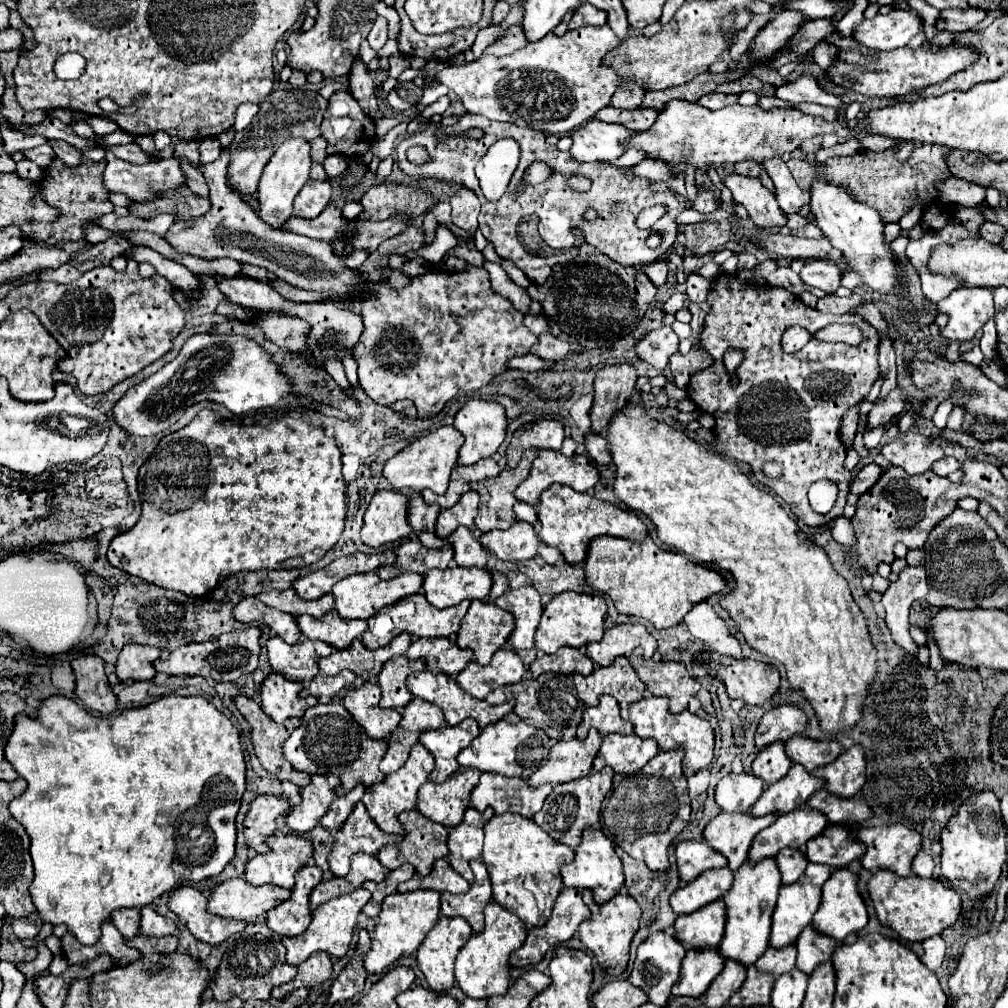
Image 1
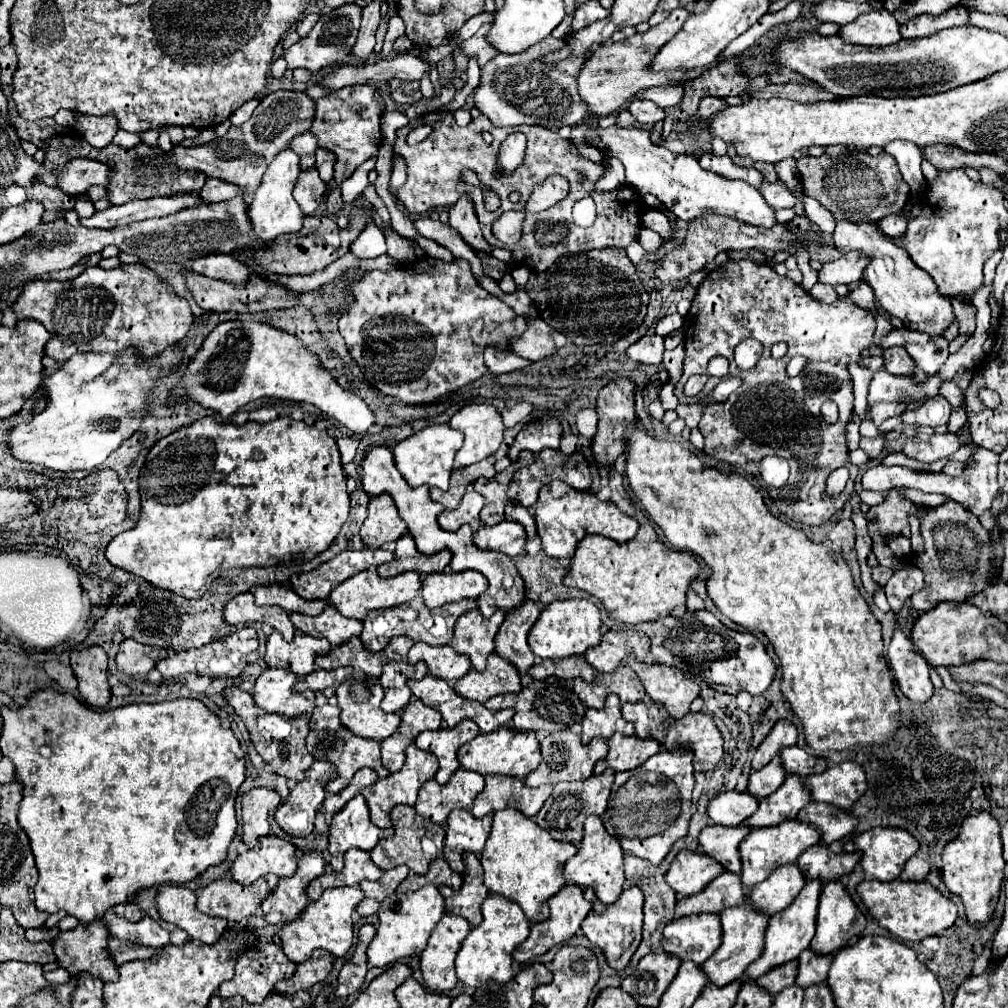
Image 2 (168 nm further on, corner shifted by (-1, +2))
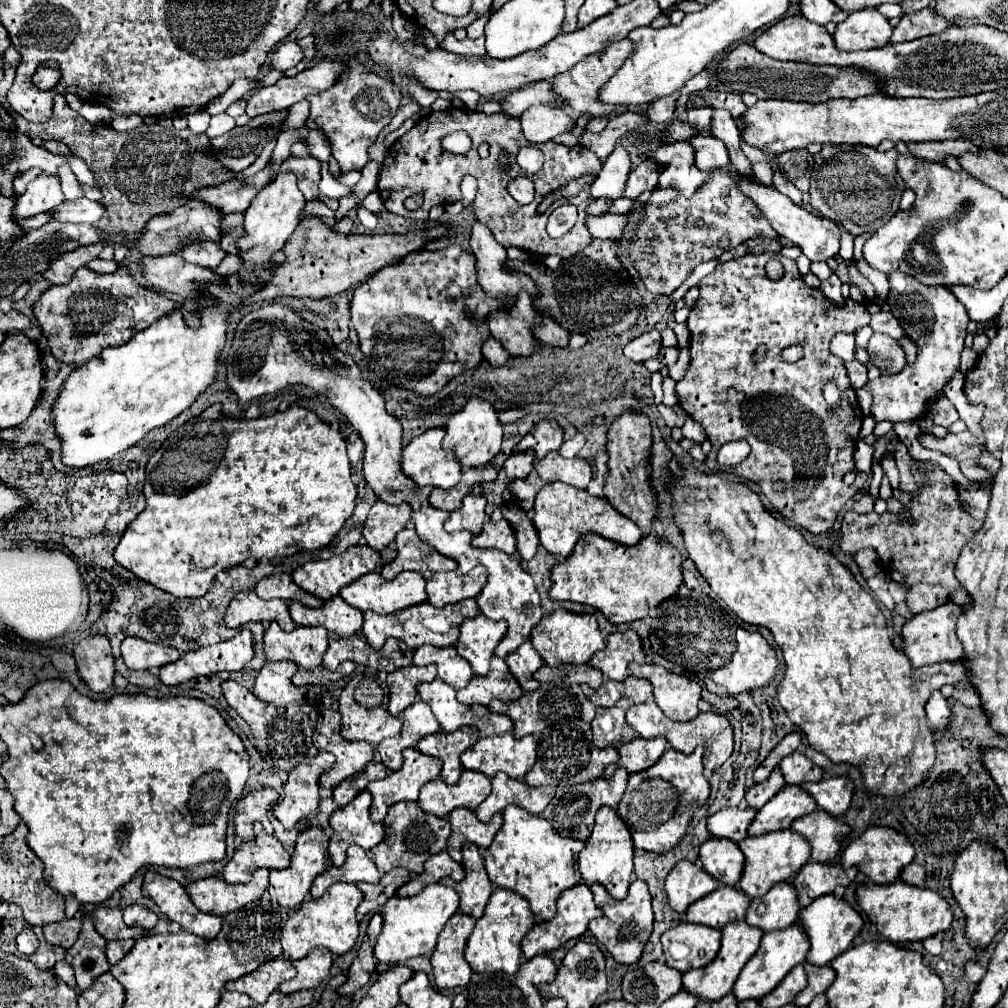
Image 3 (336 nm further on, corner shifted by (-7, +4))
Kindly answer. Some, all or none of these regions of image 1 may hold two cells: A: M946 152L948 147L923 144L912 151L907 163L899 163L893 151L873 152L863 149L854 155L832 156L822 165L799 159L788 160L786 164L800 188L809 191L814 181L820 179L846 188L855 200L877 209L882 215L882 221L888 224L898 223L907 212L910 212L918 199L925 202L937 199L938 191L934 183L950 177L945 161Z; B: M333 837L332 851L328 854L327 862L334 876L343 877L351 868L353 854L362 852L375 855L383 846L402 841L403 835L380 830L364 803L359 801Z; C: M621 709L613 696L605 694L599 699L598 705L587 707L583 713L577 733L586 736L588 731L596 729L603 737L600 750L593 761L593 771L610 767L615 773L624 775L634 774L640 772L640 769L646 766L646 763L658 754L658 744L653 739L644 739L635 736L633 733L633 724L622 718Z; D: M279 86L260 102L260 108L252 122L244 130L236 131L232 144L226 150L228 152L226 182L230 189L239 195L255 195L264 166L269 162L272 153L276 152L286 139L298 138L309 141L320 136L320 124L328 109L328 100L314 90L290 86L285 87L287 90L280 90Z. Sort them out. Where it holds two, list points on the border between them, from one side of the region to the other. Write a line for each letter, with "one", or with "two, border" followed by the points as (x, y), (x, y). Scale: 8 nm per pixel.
A: one
B: one
C: two, border (632, 733), (612, 732), (607, 733), (603, 737)
D: one

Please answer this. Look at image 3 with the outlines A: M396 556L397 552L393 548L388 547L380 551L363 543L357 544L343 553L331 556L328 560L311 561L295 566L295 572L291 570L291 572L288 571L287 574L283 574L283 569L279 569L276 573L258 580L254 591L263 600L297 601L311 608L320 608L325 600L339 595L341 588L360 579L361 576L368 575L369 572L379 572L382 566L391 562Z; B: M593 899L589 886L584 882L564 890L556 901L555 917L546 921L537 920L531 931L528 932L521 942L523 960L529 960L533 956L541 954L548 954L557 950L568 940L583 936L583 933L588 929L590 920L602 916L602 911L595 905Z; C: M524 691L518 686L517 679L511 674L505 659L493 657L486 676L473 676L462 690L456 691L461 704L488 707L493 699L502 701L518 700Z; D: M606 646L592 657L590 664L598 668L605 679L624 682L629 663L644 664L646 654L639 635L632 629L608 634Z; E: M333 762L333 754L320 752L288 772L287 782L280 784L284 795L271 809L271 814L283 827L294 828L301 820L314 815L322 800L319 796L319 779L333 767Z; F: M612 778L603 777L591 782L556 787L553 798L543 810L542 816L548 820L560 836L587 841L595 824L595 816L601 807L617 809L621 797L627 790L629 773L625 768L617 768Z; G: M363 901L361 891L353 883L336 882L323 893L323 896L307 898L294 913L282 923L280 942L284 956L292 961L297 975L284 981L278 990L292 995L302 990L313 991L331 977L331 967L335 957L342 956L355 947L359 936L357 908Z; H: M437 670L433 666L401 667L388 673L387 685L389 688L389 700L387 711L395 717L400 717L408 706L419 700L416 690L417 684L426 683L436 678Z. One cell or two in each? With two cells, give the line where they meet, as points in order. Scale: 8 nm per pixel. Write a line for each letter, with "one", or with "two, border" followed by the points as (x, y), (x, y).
A: two, border (291, 572), (292, 580), (299, 587), (323, 601)
B: one
C: one
D: one
E: one
F: one
G: two, border (335, 956), (324, 946), (318, 946), (310, 950), (303, 957), (292, 961)
H: one

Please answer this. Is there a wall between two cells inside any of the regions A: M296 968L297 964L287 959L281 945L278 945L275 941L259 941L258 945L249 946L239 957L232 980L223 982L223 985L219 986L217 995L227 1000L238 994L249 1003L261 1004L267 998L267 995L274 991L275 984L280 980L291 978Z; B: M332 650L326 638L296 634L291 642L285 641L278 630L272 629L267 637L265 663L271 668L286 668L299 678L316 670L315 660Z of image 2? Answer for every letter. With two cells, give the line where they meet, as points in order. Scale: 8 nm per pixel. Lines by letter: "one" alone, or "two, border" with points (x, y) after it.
A: one
B: one

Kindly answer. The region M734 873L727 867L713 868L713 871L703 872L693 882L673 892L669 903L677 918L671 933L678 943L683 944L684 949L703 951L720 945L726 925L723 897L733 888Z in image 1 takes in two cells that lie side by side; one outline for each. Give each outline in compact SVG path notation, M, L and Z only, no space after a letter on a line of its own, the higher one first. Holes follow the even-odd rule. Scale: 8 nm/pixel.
M727 867L703 872L693 882L673 892L669 901L672 911L675 915L689 915L723 899L730 888L733 888L734 873Z
M720 899L693 914L677 915L671 933L684 949L712 950L722 941L725 919L726 908L723 899Z

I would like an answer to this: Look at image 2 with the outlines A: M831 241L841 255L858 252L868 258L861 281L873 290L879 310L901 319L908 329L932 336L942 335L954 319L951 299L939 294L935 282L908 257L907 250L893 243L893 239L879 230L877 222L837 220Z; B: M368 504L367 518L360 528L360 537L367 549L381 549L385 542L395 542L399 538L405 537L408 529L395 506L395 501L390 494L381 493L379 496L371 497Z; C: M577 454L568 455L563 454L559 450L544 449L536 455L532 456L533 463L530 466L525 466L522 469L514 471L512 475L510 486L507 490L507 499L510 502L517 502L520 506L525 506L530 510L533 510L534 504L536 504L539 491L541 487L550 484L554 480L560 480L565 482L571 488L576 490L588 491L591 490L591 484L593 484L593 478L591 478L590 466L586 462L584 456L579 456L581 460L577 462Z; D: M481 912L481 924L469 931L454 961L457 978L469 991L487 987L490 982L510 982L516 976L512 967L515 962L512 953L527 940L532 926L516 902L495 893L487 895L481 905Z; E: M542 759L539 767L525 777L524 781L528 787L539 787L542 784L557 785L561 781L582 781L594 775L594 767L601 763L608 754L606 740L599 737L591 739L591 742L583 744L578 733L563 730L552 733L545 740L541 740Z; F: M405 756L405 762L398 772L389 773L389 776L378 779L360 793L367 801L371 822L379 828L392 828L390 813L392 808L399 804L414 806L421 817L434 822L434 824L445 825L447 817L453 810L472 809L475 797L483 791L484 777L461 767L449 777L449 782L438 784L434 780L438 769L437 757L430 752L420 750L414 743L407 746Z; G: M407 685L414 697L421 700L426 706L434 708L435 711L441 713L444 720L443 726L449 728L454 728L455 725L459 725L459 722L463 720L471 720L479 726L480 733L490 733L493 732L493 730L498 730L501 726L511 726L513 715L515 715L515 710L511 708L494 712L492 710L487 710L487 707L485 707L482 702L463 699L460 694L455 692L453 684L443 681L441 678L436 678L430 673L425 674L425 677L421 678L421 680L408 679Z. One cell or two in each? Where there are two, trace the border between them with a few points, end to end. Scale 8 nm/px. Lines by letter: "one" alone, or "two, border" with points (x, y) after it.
A: one
B: one
C: one
D: one
E: one
F: two, border (433, 779), (427, 779), (420, 786), (414, 806)
G: one

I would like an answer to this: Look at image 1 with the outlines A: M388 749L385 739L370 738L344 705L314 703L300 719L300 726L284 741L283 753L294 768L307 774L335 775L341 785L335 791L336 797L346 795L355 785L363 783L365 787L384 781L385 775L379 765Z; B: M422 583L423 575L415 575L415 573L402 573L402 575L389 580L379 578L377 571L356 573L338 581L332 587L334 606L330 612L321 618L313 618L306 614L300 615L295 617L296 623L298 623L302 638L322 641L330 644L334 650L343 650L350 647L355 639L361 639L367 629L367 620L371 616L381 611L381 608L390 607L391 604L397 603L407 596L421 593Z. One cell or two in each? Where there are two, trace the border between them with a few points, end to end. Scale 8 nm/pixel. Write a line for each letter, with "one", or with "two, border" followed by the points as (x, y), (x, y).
A: one
B: two, border (332, 609), (346, 619), (358, 618), (366, 621)

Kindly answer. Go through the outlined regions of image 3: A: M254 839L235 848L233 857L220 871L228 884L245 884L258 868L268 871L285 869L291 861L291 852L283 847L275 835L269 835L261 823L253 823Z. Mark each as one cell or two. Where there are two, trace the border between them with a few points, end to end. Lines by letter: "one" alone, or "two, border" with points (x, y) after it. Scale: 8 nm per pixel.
A: one

